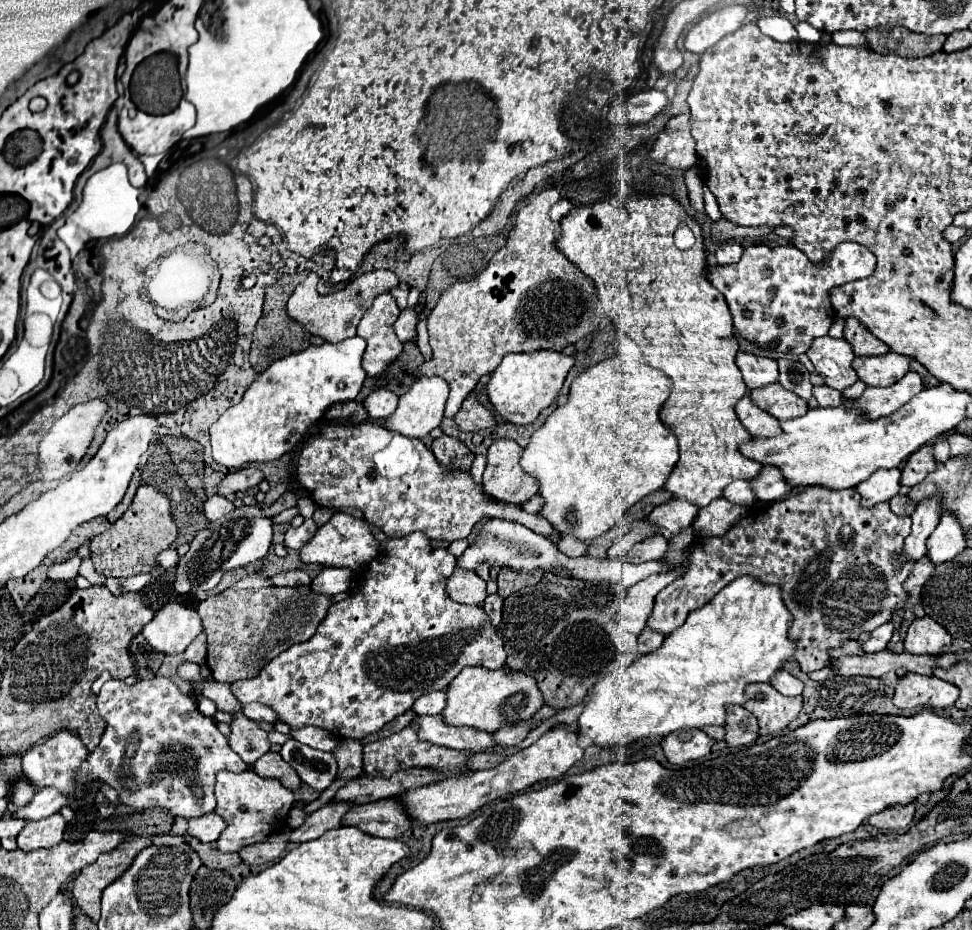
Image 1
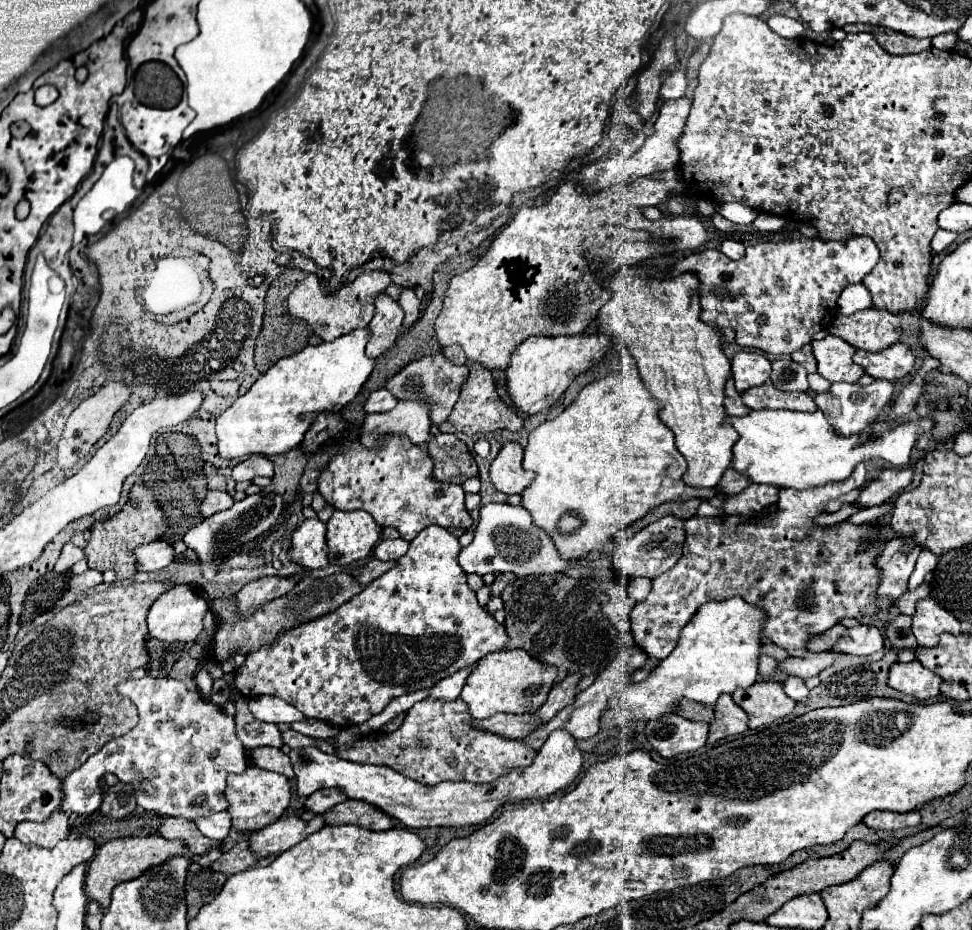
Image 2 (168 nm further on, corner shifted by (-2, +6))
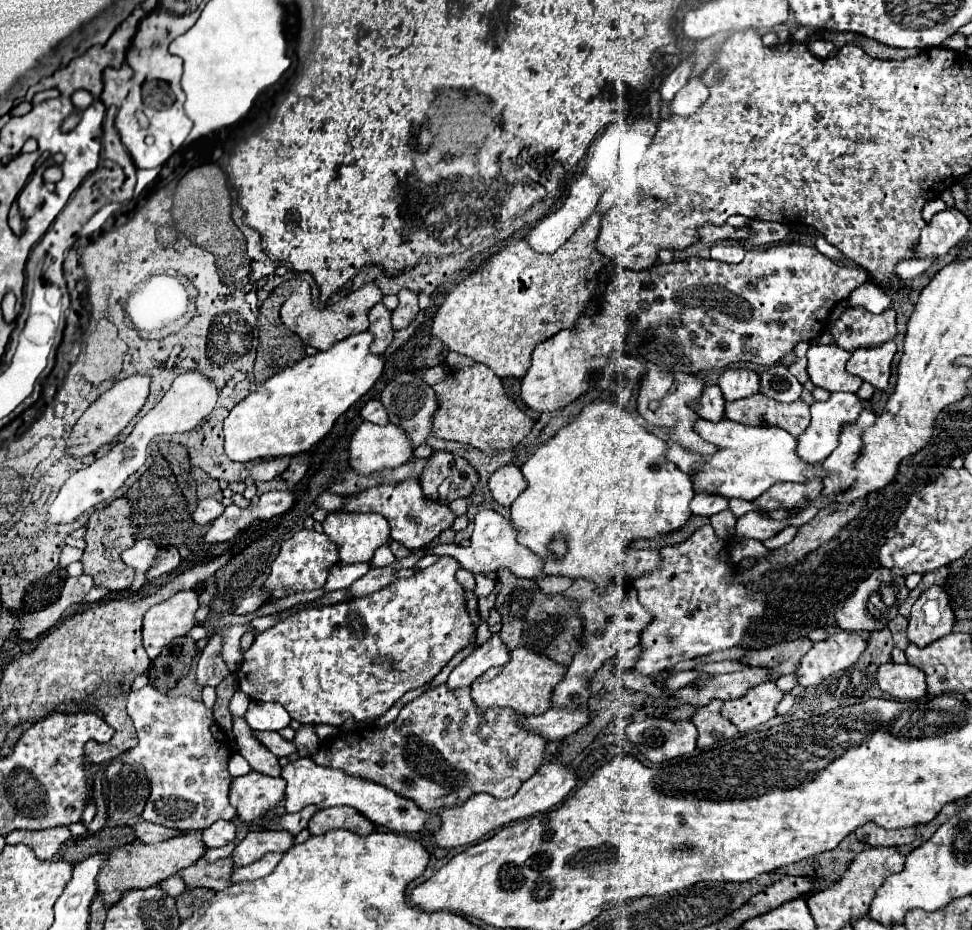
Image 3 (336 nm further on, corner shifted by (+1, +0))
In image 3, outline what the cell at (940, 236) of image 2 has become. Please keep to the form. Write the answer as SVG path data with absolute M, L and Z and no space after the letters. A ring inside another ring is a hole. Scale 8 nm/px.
M931 256L931 258L913 258L913 260L905 260L905 262L901 262L901 264L897 266L895 274L901 276L903 280L911 280L911 278L915 278L915 276L921 276L921 274L931 266L933 260L935 260L933 256Z

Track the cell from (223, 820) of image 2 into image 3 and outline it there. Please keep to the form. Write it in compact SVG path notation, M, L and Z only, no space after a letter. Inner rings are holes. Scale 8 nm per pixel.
M213 822L213 826L205 828L203 832L203 842L209 848L221 848L227 846L235 838L235 824L229 822Z

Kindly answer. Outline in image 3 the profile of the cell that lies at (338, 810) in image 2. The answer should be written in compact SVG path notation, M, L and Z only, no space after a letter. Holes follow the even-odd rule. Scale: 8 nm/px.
M323 808L309 820L307 828L311 834L325 834L335 828L351 830L359 836L367 836L375 832L375 824L353 808Z

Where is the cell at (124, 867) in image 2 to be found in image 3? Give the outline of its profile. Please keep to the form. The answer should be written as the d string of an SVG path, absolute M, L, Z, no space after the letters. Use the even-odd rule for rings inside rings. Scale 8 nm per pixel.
M187 832L177 838L171 838L161 844L127 844L113 848L107 854L105 866L101 868L101 874L97 876L97 892L105 902L105 908L111 908L125 890L135 890L135 888L149 888L159 884L161 880L179 874L185 866L197 862L205 852L205 844L201 840L201 832Z

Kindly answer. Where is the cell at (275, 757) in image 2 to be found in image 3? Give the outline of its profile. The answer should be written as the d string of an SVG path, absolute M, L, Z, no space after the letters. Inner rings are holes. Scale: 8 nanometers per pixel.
M233 718L233 734L239 746L239 754L249 762L249 766L255 772L267 774L267 776L281 776L281 766L277 762L277 756L273 756L261 742L257 742L249 730L241 730L239 722L245 722L243 718Z

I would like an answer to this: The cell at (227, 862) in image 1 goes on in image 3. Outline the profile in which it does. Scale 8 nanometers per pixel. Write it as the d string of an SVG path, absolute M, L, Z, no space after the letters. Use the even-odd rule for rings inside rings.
M137 822L135 826L135 834L141 842L145 844L157 844L157 842L165 842L167 838L175 838L179 836L181 832L179 830L173 830L173 828L167 828L167 826L159 826L159 824L151 824L151 822Z

